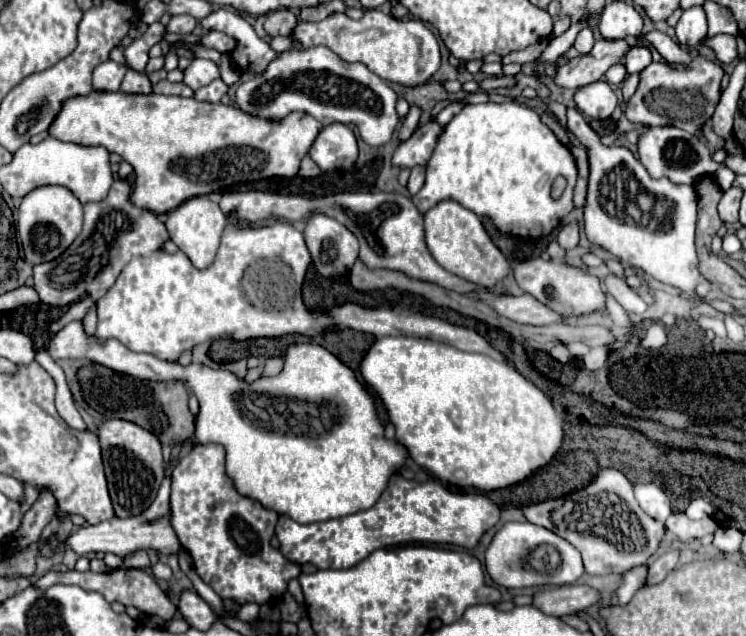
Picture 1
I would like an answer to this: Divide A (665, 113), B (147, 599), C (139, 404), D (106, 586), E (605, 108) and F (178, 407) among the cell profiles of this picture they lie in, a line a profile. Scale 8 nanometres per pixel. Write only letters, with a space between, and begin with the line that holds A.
A
B D
C F
E

